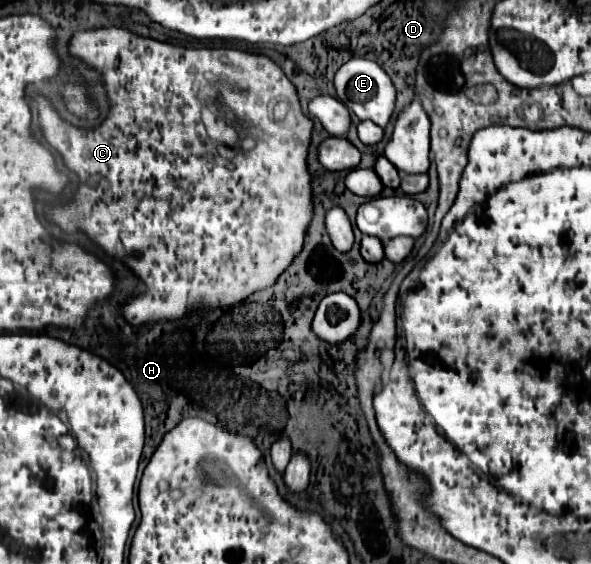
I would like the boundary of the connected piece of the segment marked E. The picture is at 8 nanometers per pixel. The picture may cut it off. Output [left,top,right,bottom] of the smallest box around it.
[334,59,396,127]

